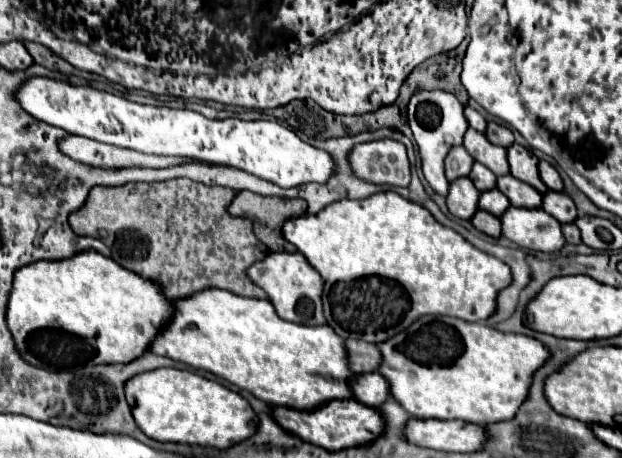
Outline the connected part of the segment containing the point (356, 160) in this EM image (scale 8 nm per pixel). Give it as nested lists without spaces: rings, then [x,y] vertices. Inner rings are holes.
[[[384,138],[358,144],[350,152],[350,164],[356,176],[360,176],[362,180],[392,186],[410,184],[410,162],[406,146],[402,142]]]

